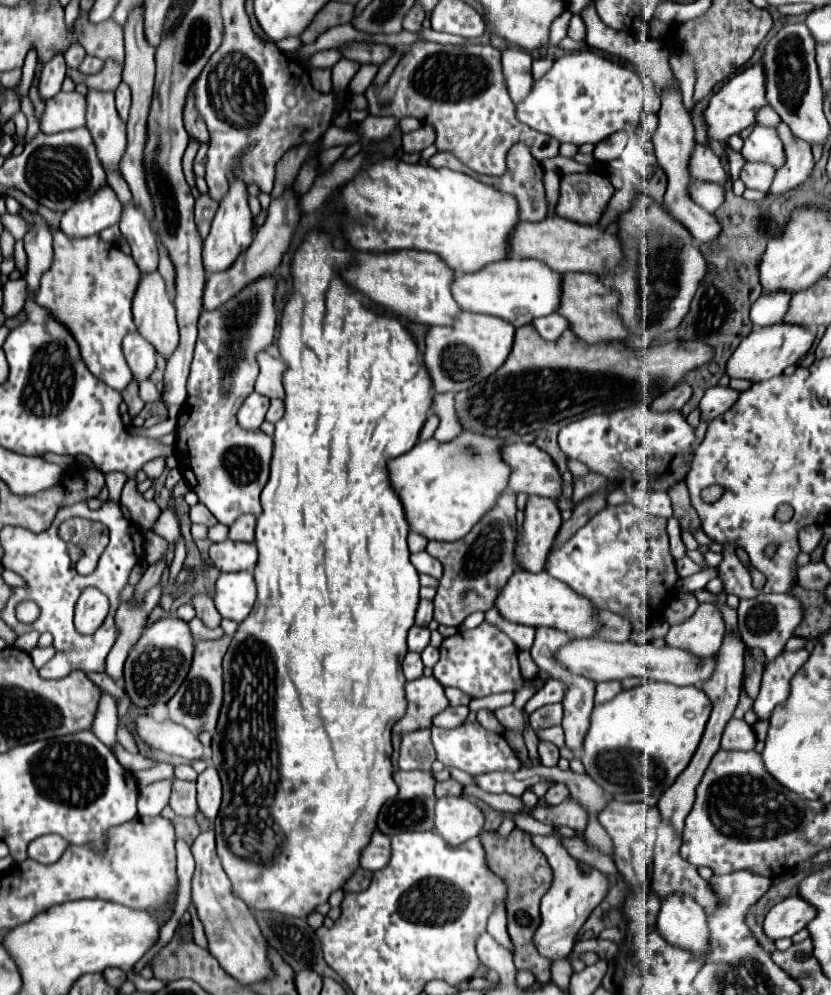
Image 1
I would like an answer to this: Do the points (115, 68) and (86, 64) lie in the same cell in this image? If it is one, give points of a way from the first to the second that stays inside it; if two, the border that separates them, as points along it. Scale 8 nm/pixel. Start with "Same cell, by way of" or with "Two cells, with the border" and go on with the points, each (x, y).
Two cells, with the border (76, 70), (76, 73), (79, 76), (94, 75), (102, 69), (102, 64), (104, 63), (104, 61)

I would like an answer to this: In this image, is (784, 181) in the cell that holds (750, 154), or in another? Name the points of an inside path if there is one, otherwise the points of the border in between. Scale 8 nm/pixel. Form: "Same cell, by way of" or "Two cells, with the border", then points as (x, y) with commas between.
Two cells, with the border (776, 127), (777, 135), (780, 137), (780, 140), (782, 141), (785, 154), (785, 164), (781, 168), (776, 168)

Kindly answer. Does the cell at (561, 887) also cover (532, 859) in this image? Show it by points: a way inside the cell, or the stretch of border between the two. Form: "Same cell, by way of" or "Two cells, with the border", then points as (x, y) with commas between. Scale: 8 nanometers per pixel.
Two cells, with the border (530, 836), (530, 840), (535, 844), (535, 847), (540, 849), (541, 853), (547, 858), (553, 872), (553, 882), (540, 904), (541, 921)

